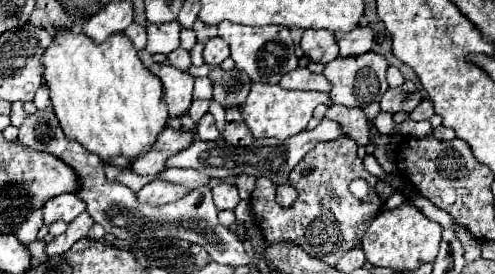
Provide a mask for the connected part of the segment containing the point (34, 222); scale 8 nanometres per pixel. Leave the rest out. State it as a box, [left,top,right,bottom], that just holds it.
[16,209,44,245]

